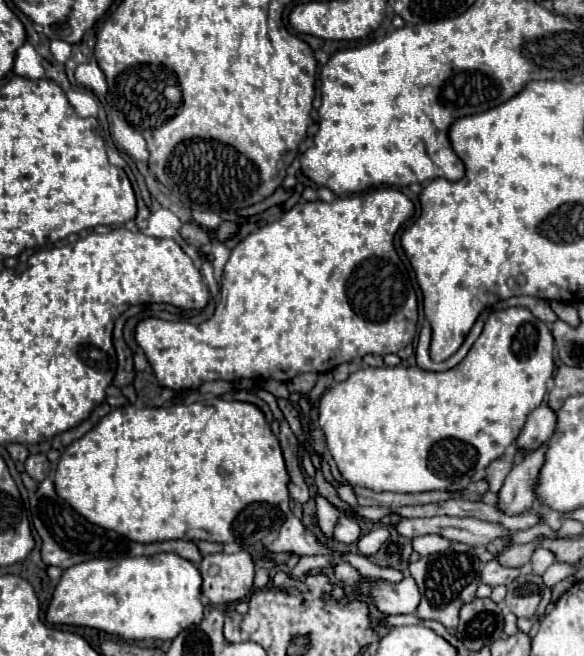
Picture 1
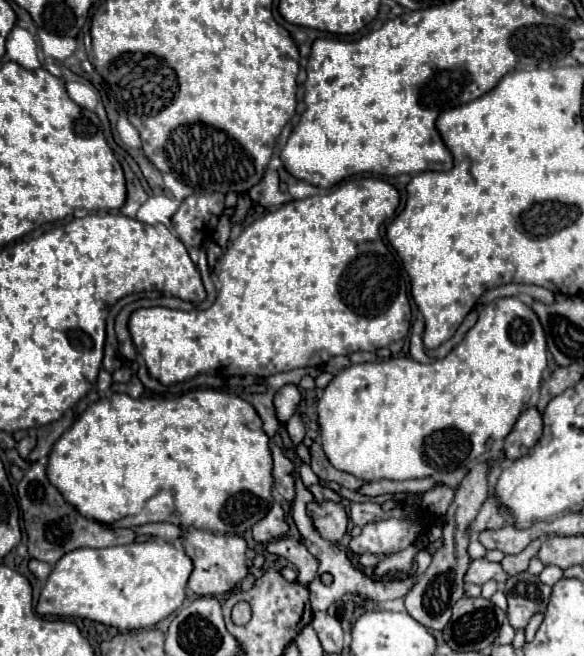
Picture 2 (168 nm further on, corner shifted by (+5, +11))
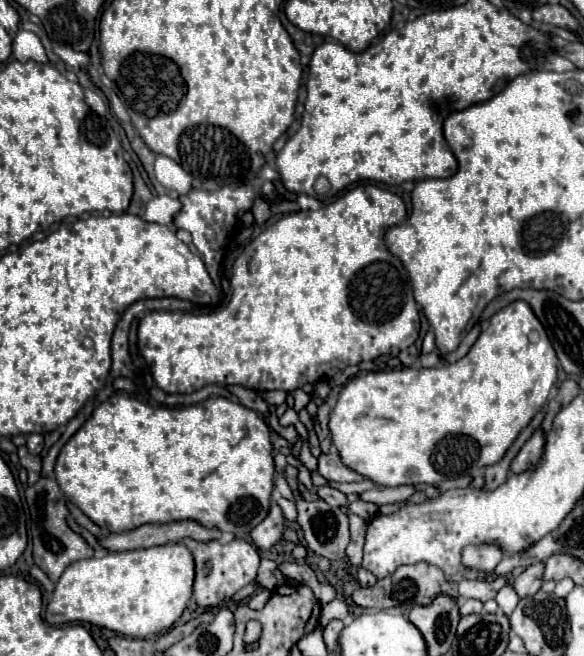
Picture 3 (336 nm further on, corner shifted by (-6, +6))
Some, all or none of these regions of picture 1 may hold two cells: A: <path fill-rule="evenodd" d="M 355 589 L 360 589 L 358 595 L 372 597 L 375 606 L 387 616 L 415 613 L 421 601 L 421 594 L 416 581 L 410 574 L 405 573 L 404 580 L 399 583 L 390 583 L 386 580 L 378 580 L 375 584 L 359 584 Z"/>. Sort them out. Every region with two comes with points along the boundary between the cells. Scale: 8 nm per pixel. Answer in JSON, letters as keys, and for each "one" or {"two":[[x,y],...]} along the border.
{"A":"one"}

